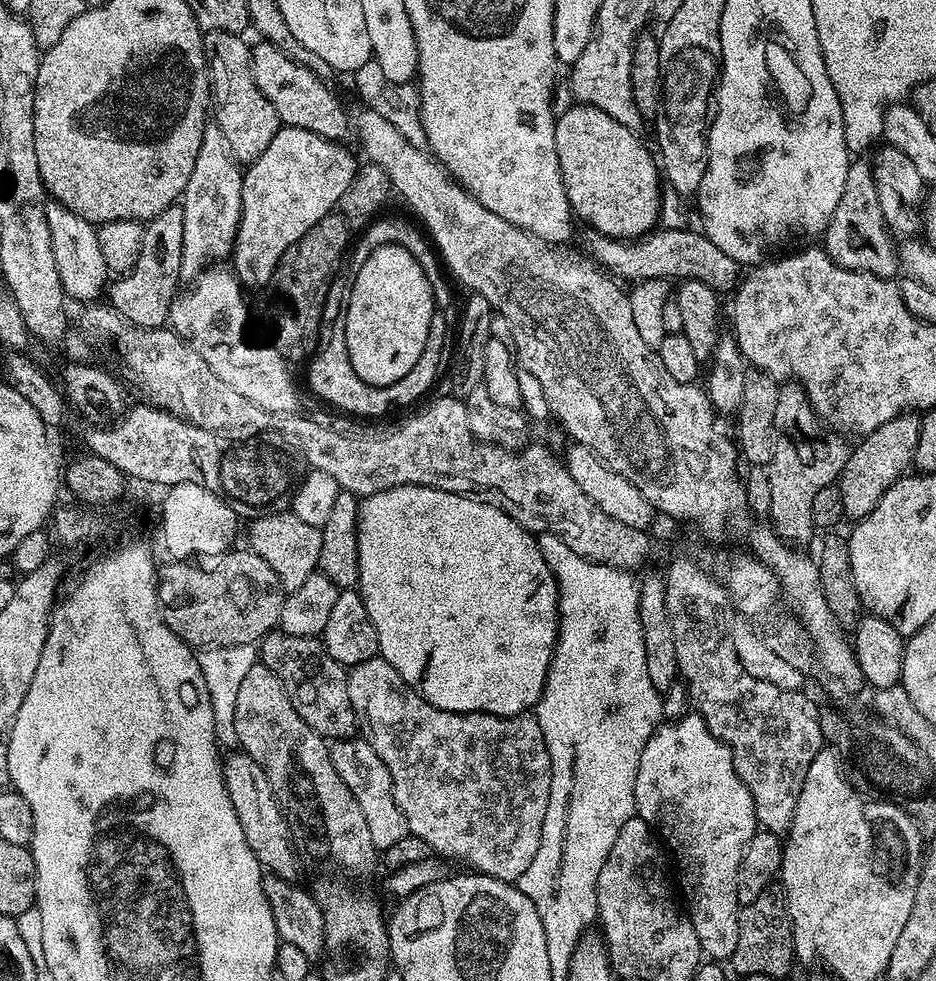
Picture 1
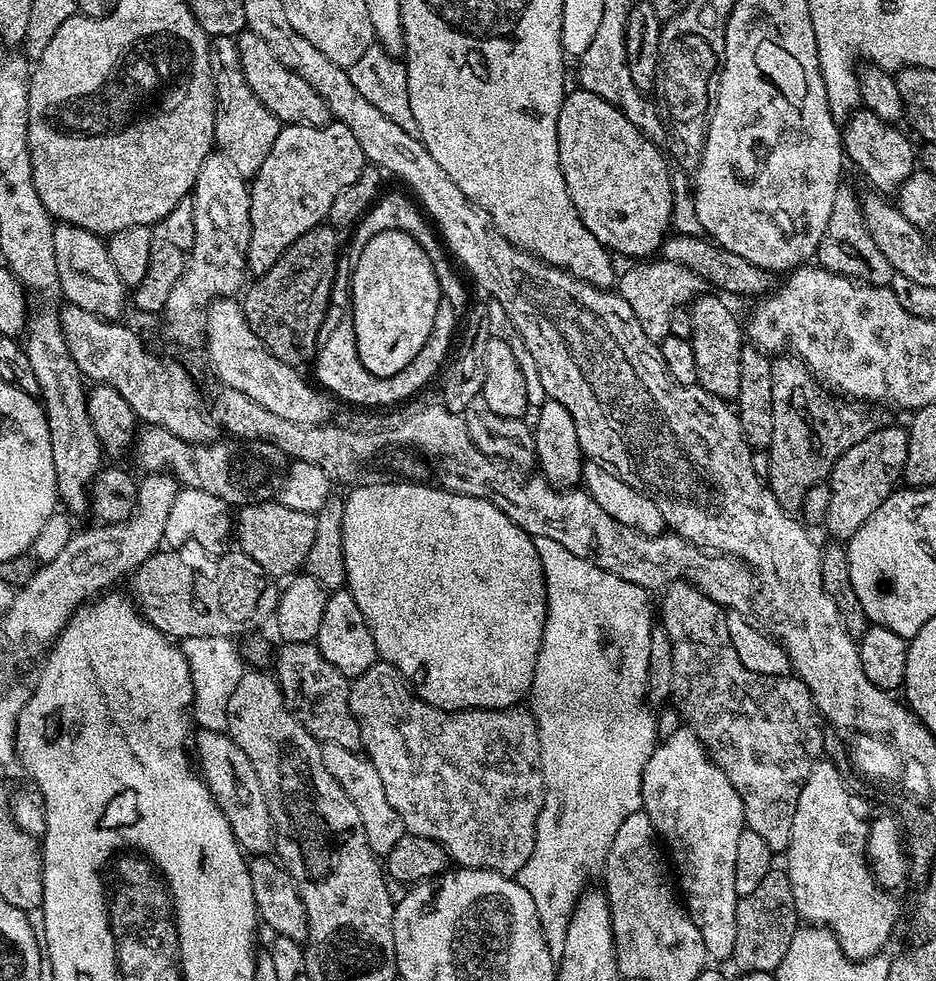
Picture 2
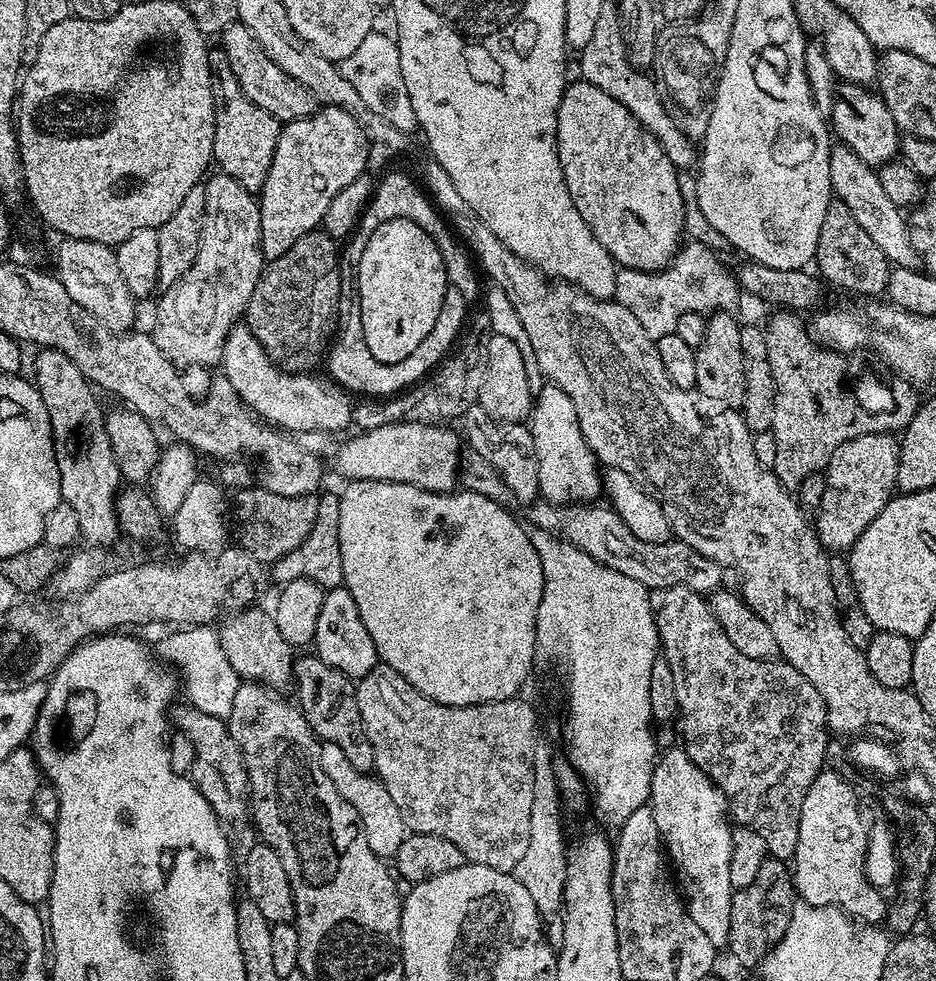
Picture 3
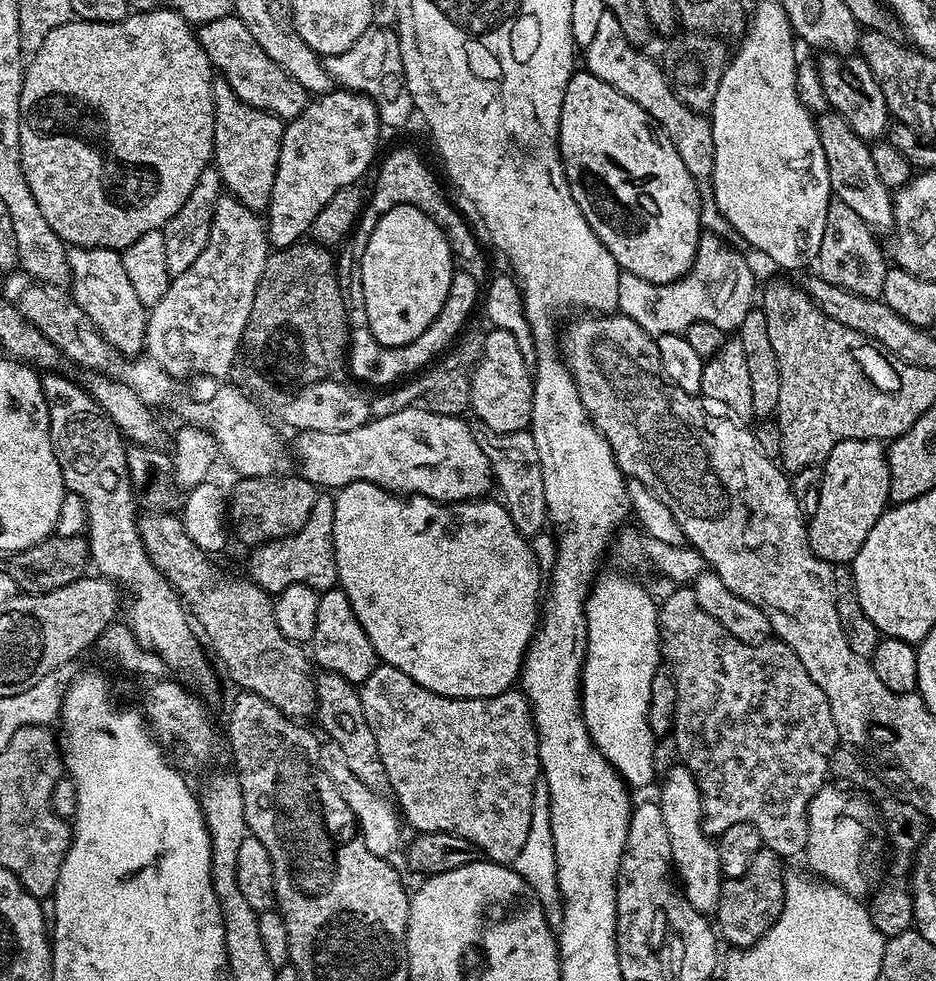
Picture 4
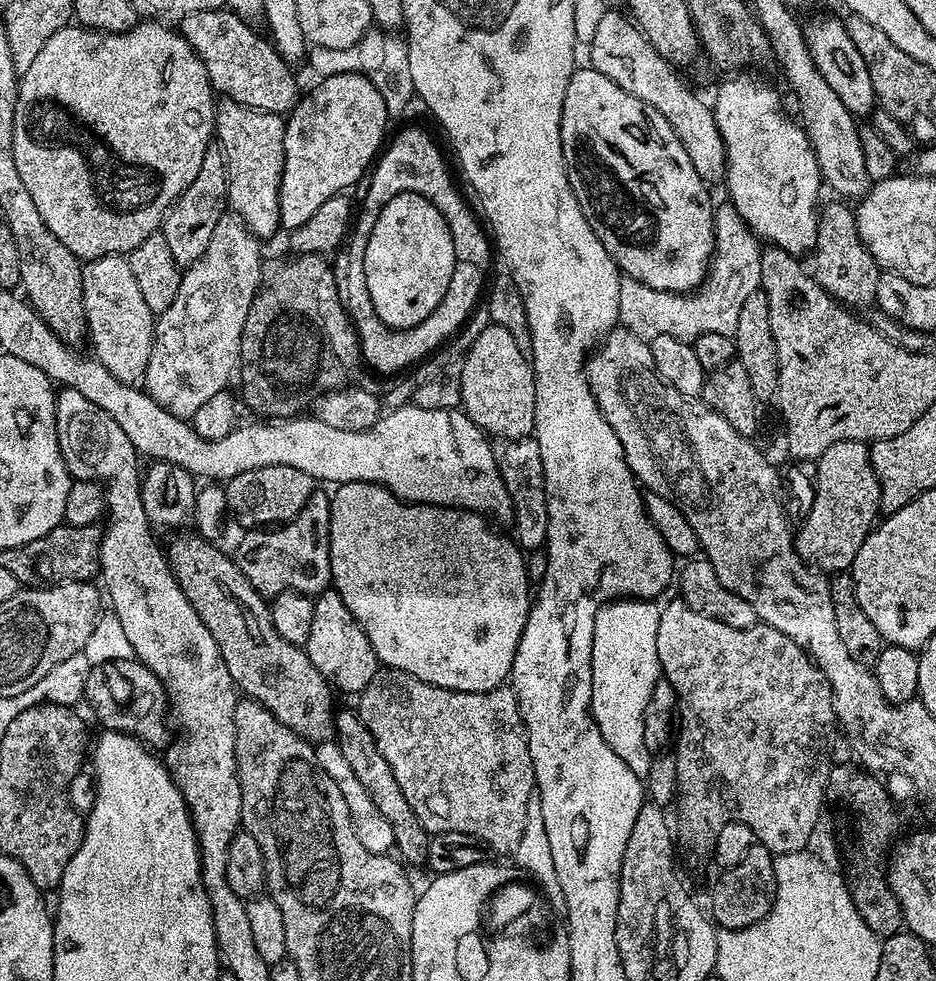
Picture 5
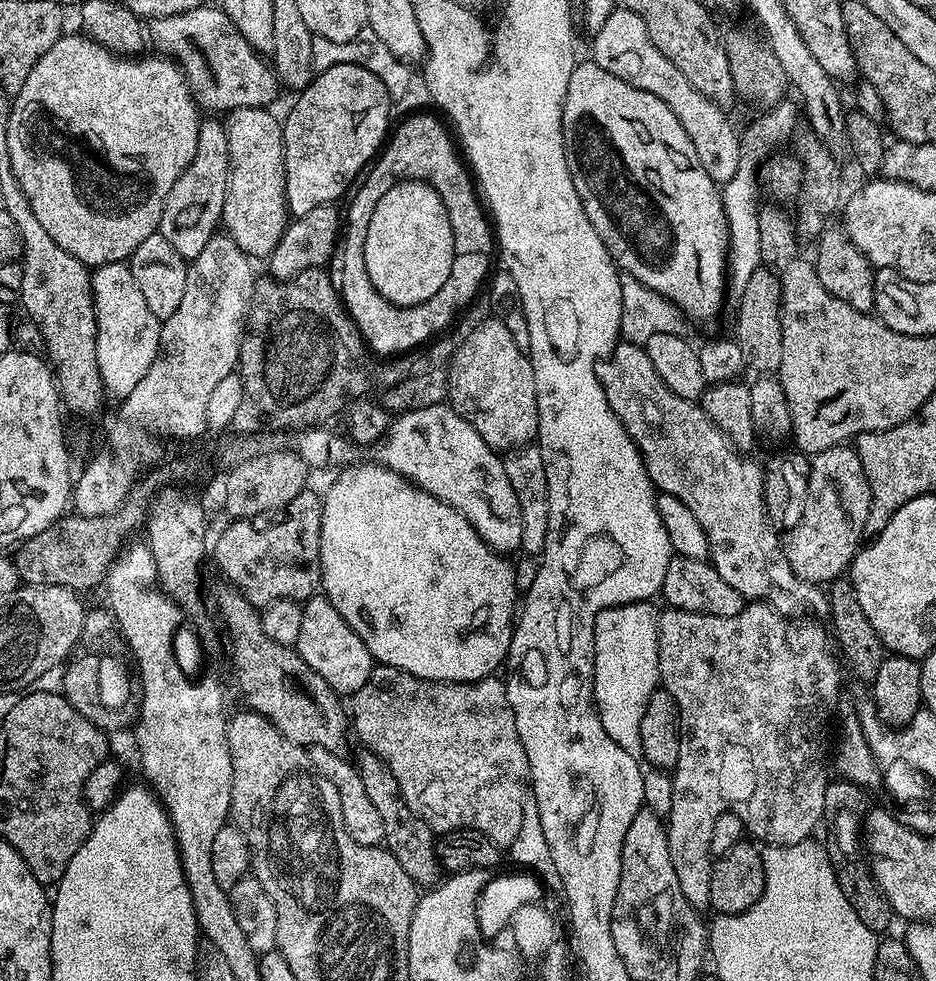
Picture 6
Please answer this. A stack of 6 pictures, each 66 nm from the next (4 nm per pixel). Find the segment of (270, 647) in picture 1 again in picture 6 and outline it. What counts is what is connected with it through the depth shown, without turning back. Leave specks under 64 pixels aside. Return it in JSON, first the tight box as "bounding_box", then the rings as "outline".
{"bounding_box":[354,750,442,886],"outline":[[[364,750],[361,753],[360,757],[355,757],[354,763],[356,771],[362,778],[362,786],[366,786],[366,794],[374,802],[378,814],[382,817],[383,843],[388,851],[394,854],[394,858],[398,858],[402,870],[406,870],[406,874],[410,874],[410,878],[417,886],[439,884],[442,873],[440,873],[440,860],[436,857],[435,838],[437,839],[437,837],[434,835],[433,828],[408,809],[407,802],[400,797],[400,787],[394,774],[390,774],[390,766],[386,766],[386,762],[382,762],[382,758],[378,758],[373,752]]]}

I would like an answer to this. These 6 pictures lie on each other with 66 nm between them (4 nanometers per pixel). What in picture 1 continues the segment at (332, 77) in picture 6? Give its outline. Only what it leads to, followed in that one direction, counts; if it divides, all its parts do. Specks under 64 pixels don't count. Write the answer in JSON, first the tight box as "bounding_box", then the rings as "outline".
{"bounding_box":[230,126,358,289],"outline":[[[282,126],[278,134],[274,134],[270,146],[266,146],[266,150],[262,150],[262,154],[258,154],[258,158],[243,169],[241,218],[240,225],[237,226],[236,243],[232,248],[230,263],[233,264],[231,267],[234,269],[236,279],[245,289],[267,288],[282,254],[286,254],[286,250],[294,246],[294,242],[298,242],[298,238],[302,238],[302,234],[306,234],[306,230],[310,230],[314,222],[333,215],[358,167],[358,160],[355,160],[343,148],[344,146],[343,143],[327,140],[305,128]]]}

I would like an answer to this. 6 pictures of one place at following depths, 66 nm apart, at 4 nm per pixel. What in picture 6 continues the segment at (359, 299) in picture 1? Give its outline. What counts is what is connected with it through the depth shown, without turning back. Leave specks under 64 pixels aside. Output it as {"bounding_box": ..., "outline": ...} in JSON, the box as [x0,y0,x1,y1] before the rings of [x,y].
{"bounding_box":[365,179,455,306],"outline":[[[423,179],[401,180],[379,199],[373,218],[370,219],[370,228],[366,233],[365,262],[372,283],[381,293],[388,294],[387,299],[393,305],[411,306],[425,302],[437,294],[442,282],[449,277],[455,256],[451,220],[439,192],[433,186]]]}

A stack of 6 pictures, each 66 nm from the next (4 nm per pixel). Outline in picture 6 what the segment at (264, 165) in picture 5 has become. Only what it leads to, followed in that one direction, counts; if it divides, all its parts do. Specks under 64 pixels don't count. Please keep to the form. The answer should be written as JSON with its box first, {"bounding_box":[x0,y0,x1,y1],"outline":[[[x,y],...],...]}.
{"bounding_box":[222,108,290,258],"outline":[[[237,108],[227,125],[228,145],[232,151],[232,175],[222,217],[227,235],[249,258],[267,258],[278,246],[290,223],[287,178],[284,176],[284,126],[272,110]]]}

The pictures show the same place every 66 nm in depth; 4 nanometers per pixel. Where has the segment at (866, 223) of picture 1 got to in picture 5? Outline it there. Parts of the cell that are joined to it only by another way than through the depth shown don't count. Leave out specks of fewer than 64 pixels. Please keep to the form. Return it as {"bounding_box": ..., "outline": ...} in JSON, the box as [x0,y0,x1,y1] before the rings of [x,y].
{"bounding_box":[815,204,882,310],"outline":[[[826,204],[819,209],[816,225],[815,278],[835,300],[845,306],[861,310],[860,308],[866,307],[867,304],[875,305],[882,269],[870,254],[870,250],[866,250],[858,234],[855,211],[844,204]]]}

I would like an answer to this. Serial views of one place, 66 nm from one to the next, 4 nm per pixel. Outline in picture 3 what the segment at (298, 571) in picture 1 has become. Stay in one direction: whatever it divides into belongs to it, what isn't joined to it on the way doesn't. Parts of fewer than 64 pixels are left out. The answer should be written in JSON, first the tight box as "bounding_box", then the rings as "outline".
{"bounding_box":[232,486,317,564],"outline":[[[259,486],[240,491],[232,500],[232,522],[237,547],[261,564],[273,564],[291,550],[297,549],[313,529],[317,520],[315,495],[286,497]]]}

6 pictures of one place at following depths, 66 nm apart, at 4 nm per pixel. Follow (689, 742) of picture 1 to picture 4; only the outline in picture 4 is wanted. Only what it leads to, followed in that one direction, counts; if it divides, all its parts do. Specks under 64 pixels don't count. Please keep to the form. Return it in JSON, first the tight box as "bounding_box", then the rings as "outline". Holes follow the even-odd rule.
{"bounding_box":[658,766,720,914],"outline":[[[673,766],[663,777],[658,803],[662,818],[666,822],[666,834],[670,834],[670,850],[675,875],[682,885],[685,898],[694,906],[694,910],[705,914],[715,913],[720,905],[720,850],[717,841],[704,830],[700,811],[700,791],[696,779],[687,768]],[[680,875],[680,876],[679,876]],[[684,883],[684,884],[683,884]]]}

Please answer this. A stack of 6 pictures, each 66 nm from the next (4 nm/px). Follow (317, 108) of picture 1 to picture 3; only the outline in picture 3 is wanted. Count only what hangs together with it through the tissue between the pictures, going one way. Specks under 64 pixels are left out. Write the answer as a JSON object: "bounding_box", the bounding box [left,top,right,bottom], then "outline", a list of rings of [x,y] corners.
{"bounding_box":[222,22,318,122],"outline":[[[239,22],[232,24],[222,34],[222,47],[226,58],[230,62],[230,70],[234,72],[234,78],[242,86],[242,94],[250,98],[262,110],[266,110],[275,119],[281,122],[289,120],[301,120],[304,116],[311,116],[316,111],[318,105],[316,99],[306,90],[306,86],[294,82],[290,74],[285,74],[279,66],[274,66],[270,58],[266,58],[266,50],[258,46],[254,34],[246,30],[246,26]]]}

